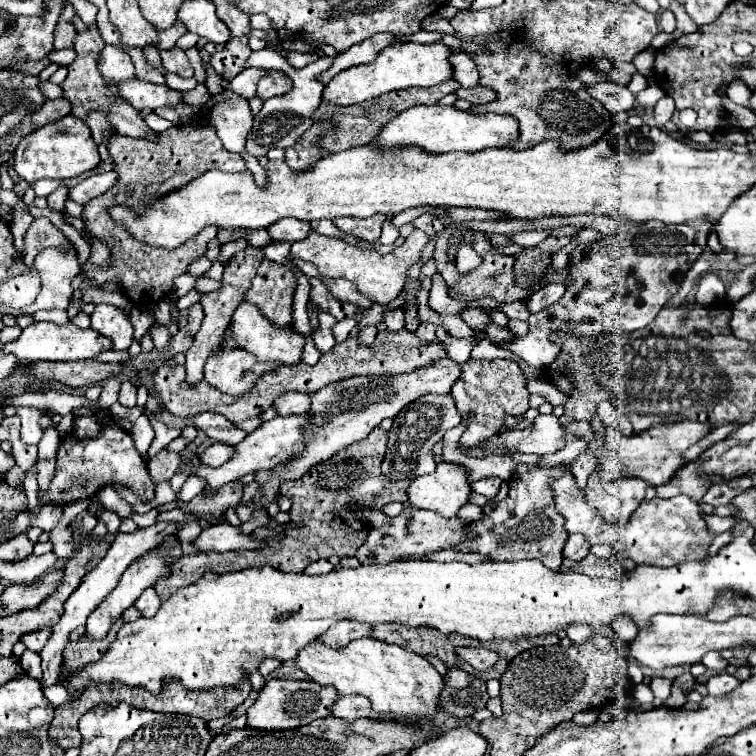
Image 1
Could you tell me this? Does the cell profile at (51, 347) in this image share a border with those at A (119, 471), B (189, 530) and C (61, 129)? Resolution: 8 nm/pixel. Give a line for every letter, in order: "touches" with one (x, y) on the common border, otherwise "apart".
A: apart
B: apart
C: apart

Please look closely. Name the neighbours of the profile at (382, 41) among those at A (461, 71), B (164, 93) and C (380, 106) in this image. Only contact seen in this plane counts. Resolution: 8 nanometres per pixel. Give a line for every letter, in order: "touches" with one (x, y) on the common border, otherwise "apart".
A: apart
B: apart
C: apart

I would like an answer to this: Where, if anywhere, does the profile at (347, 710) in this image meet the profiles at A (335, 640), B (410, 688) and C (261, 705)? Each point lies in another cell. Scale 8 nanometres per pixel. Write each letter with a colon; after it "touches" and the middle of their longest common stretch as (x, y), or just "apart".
A: apart
B: touches (359, 695)
C: touches (331, 705)

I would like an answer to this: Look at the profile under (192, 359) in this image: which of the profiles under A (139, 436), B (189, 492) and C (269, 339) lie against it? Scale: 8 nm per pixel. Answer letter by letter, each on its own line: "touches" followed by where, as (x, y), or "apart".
A: apart
B: apart
C: touches (231, 318)

